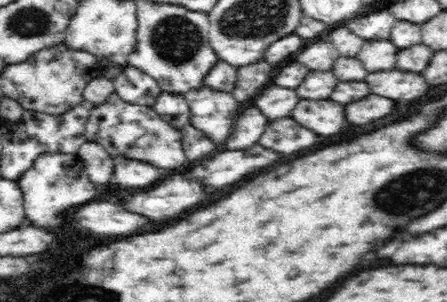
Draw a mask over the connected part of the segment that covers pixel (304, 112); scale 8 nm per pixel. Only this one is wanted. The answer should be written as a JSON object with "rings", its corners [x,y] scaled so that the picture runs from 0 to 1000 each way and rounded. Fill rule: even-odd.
{"rings":[[[676,328],[653,361],[653,394],[667,401],[676,421],[711,440],[711,447],[747,447],[756,440],[774,394],[770,354],[747,334],[694,334]]]}

